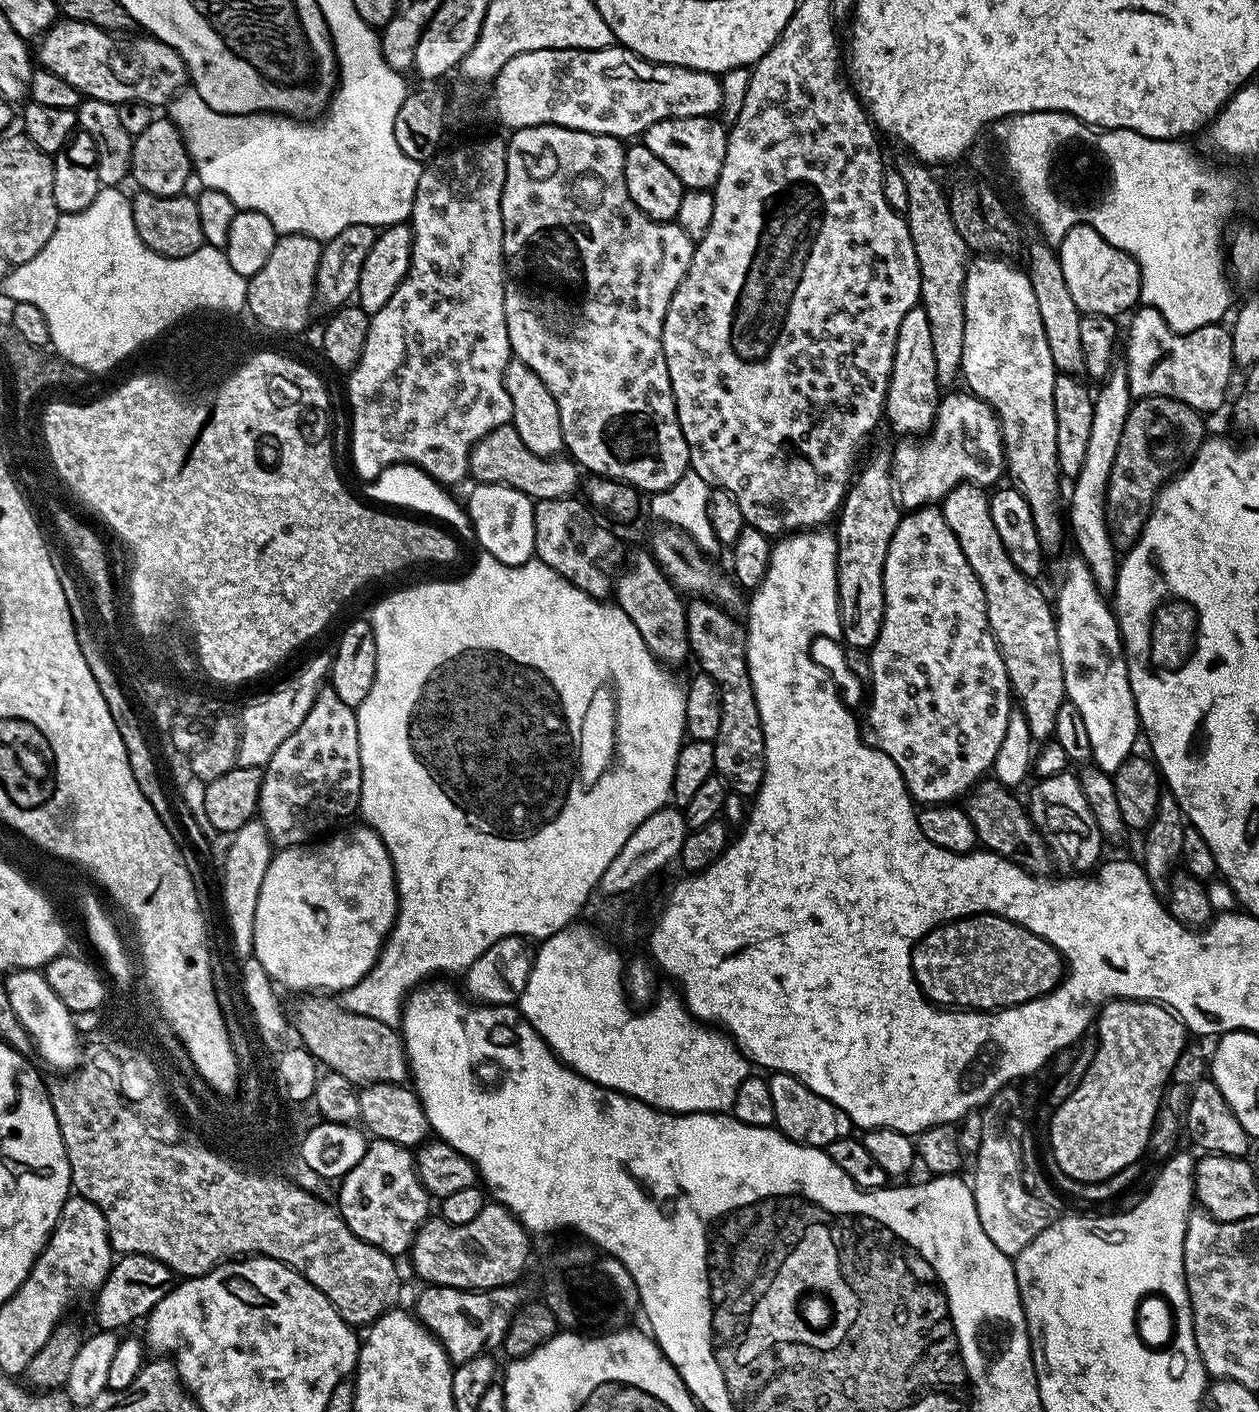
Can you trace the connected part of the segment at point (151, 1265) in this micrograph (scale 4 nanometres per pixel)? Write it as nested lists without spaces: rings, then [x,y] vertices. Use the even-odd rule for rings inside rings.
[[[124,1254],[113,1263],[104,1284],[95,1293],[97,1329],[116,1332],[135,1320],[143,1321],[166,1294],[176,1287],[178,1277],[170,1266],[150,1258],[146,1254]]]

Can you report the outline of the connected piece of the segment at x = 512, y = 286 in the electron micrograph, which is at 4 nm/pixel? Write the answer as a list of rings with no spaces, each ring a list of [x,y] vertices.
[[[539,124],[538,126],[530,126],[529,128],[518,128],[509,136],[512,137],[507,137],[506,140],[508,153],[506,154],[506,186],[502,190],[502,230],[504,231],[504,266],[506,269],[504,278],[504,309],[506,310],[506,330],[510,338],[512,355],[515,359],[526,362],[526,366],[530,366],[530,370],[534,370],[534,374],[538,374],[538,378],[542,378],[542,382],[546,382],[546,390],[550,390],[550,394],[554,394],[554,402],[558,402],[558,414],[562,422],[562,434],[564,435],[564,446],[567,455],[581,469],[587,470],[589,468],[589,473],[631,485],[644,494],[646,492],[648,492],[647,494],[667,492],[670,486],[674,486],[684,476],[684,473],[689,471],[690,465],[688,463],[686,438],[682,434],[682,426],[678,422],[678,414],[676,413],[676,403],[672,397],[670,374],[666,370],[666,358],[662,350],[662,326],[666,318],[666,310],[670,306],[670,298],[674,294],[674,290],[678,290],[678,286],[682,282],[682,278],[692,261],[694,241],[686,234],[686,230],[680,228],[679,224],[662,220],[651,220],[649,216],[642,214],[642,210],[638,210],[638,206],[634,206],[634,202],[626,190],[626,178],[624,177],[625,145],[617,137],[579,132],[573,128],[563,128],[557,124]]]

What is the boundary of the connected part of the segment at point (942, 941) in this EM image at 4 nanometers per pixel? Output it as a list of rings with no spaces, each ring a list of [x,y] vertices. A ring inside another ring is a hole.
[[[977,912],[974,916],[962,916],[958,920],[949,920],[947,924],[940,924],[932,928],[924,935],[923,940],[918,940],[912,947],[912,973],[918,982],[918,986],[924,991],[924,997],[937,1006],[955,1006],[960,1010],[999,1010],[1012,1008],[1016,1004],[1022,1004],[1026,1000],[1036,1000],[1040,996],[1046,996],[1056,989],[1066,972],[1066,961],[1061,949],[1049,940],[1043,940],[1038,934],[1026,930],[1021,924],[996,916],[993,912]]]

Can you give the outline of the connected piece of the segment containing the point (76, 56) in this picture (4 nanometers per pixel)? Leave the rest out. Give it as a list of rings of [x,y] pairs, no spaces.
[[[60,18],[43,36],[39,37],[40,49],[37,52],[35,49],[34,56],[39,67],[49,68],[54,74],[58,74],[58,78],[66,78],[66,82],[70,82],[70,86],[74,86],[74,90],[78,90],[81,97],[110,102],[117,106],[122,104],[167,105],[172,97],[189,83],[188,68],[182,57],[170,46],[166,46],[166,42],[157,40],[151,34],[136,35],[107,32],[93,24]]]

